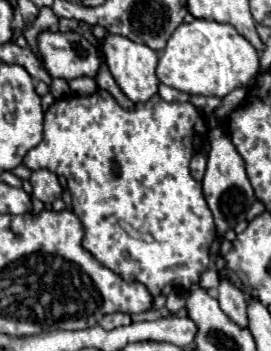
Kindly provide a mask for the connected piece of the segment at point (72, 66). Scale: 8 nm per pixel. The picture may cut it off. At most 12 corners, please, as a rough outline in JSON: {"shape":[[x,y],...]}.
{"shape":[[40,32],[52,78],[94,78],[96,48],[78,32]]}

